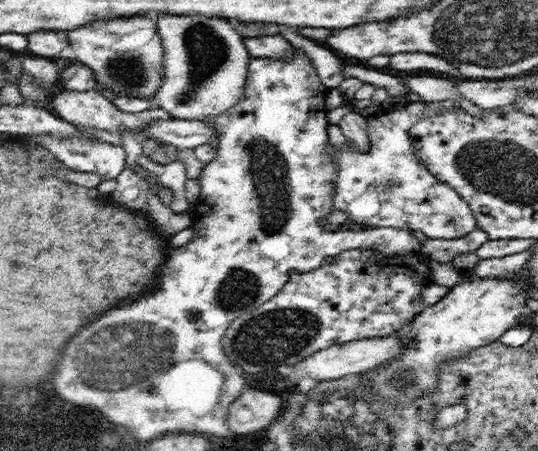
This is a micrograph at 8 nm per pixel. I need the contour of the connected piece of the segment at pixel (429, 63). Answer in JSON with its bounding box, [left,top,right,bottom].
[389,52,460,77]

